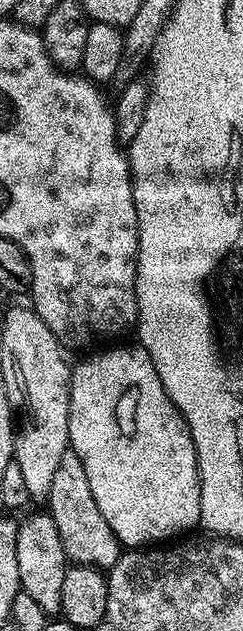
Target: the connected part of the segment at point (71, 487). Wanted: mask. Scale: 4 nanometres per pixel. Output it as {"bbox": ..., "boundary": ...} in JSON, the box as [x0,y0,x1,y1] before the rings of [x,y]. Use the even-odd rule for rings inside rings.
{"bbox":[47,451,123,571],"boundary":[[[72,451],[63,455],[63,460],[55,470],[47,513],[52,517],[55,527],[59,527],[63,551],[73,565],[88,565],[100,571],[112,570],[123,552],[123,546],[111,531],[111,527],[107,527],[107,519],[103,519],[103,514],[99,511],[95,495],[91,495],[91,483],[87,483],[83,463],[79,463],[79,455]]]}

